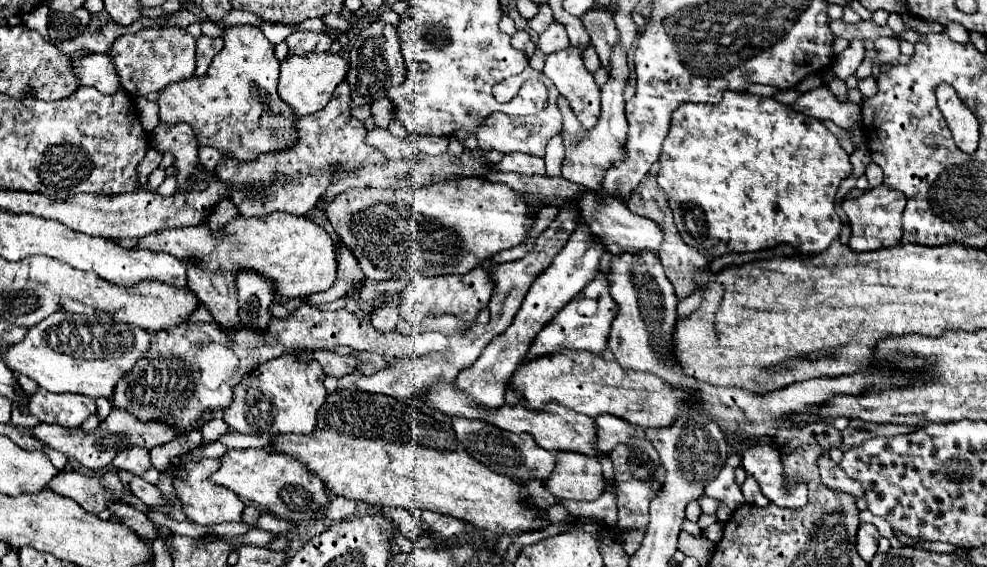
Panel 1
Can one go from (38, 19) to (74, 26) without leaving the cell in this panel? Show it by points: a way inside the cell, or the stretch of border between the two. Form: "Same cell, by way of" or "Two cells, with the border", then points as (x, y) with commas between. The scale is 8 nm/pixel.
Two cells, with the border (50, 11), (47, 32), (50, 36), (51, 41)

